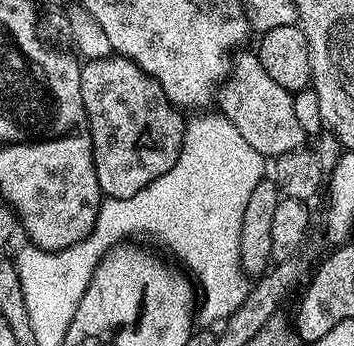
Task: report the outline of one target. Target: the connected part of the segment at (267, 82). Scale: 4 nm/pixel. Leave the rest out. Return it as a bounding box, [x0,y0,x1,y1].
[217,52,309,160]

